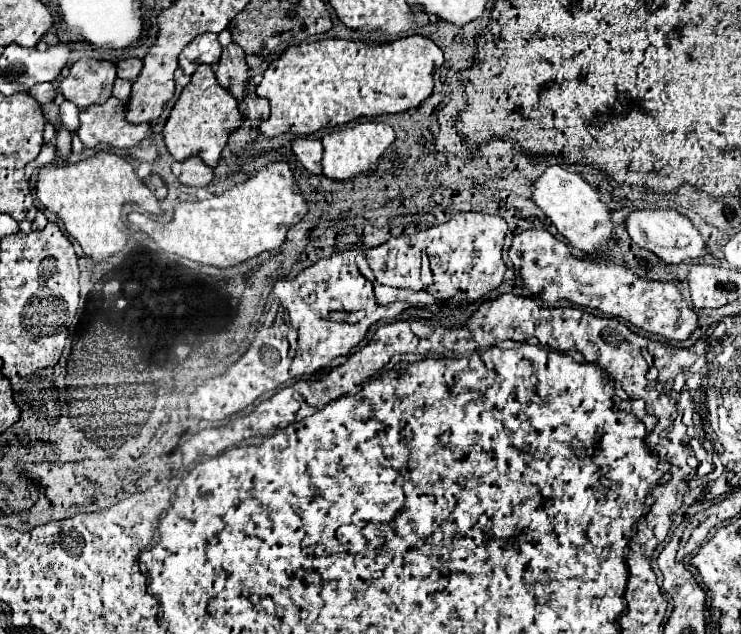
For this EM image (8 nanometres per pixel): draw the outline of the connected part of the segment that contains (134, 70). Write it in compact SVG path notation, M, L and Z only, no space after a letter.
M125 59L125 61L119 61L117 63L117 77L119 79L127 79L127 81L135 81L137 77L139 77L139 73L141 73L141 67L143 67L143 63L139 61L139 59Z

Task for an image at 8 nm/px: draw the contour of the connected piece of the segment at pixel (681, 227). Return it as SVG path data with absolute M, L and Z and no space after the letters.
M645 209L645 211L633 211L629 213L625 227L629 231L629 237L643 249L649 249L651 253L655 253L661 261L677 265L677 263L689 263L689 261L697 261L705 255L709 255L711 251L705 245L705 239L701 237L701 233L691 225L691 221L677 213L677 211L663 211L663 209Z

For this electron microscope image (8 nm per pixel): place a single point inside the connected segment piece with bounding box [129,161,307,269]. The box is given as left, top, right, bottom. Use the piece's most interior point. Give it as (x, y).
(247, 219)

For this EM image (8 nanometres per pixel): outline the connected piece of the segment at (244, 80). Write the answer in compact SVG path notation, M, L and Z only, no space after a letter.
M231 43L225 51L223 57L219 59L219 65L215 67L215 75L219 85L223 85L237 101L245 97L245 87L251 79L249 67L245 63L245 53L239 49L239 45Z

